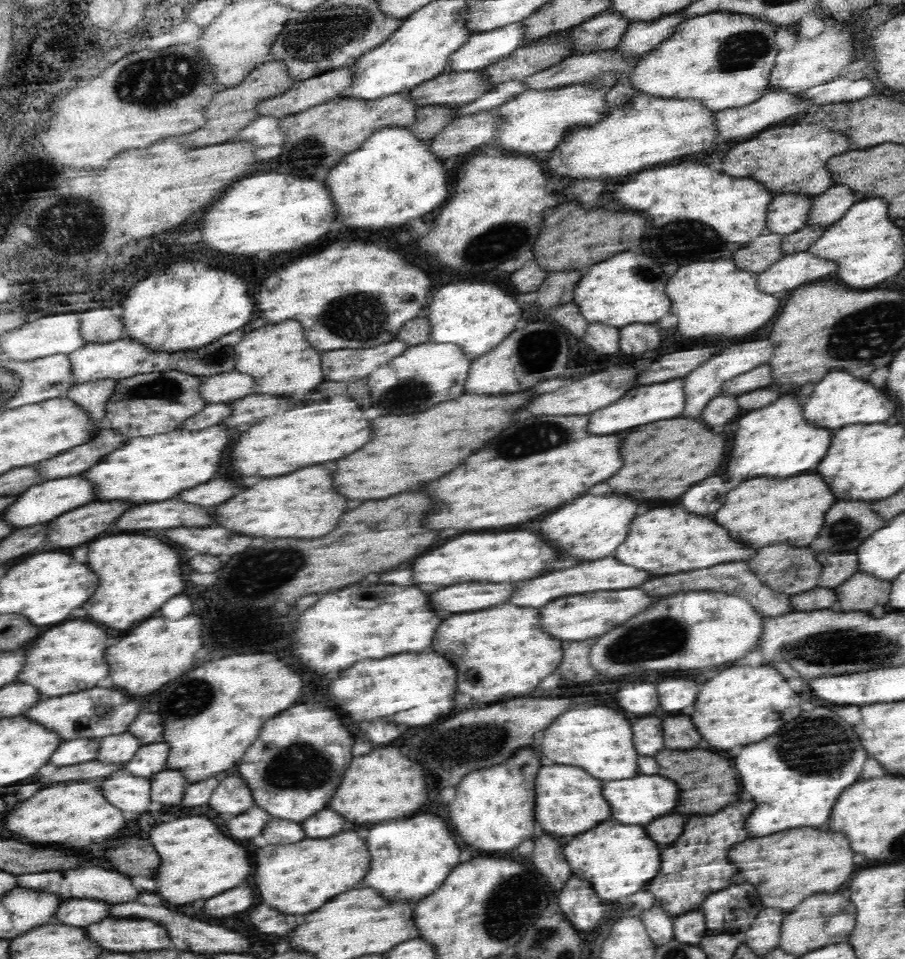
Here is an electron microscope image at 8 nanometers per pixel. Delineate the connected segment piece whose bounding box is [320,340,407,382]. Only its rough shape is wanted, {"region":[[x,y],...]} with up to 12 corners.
{"region":[[391,340],[374,348],[328,350],[324,380],[366,378],[407,346]]}

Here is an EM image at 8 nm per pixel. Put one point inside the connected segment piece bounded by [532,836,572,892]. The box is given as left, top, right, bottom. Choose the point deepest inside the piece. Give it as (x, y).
(547, 854)

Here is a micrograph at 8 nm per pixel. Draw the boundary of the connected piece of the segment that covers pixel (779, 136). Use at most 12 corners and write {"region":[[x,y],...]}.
{"region":[[820,126],[741,140],[720,172],[774,195],[829,190],[848,141]]}

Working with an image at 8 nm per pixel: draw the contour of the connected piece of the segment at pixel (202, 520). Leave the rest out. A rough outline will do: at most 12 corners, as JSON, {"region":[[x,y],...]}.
{"region":[[178,500],[124,510],[116,530],[210,526],[212,508]]}

